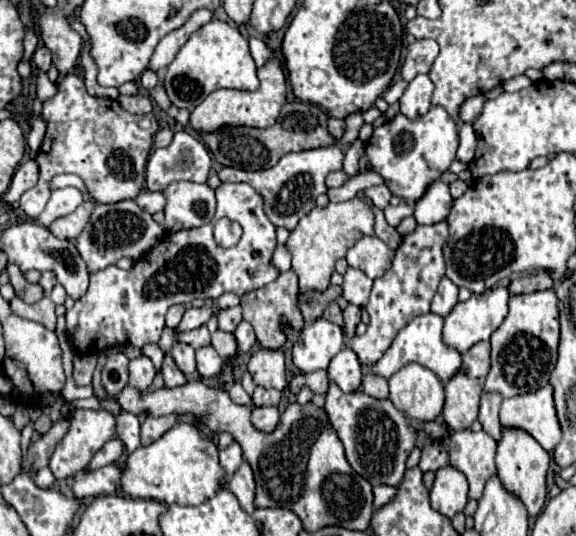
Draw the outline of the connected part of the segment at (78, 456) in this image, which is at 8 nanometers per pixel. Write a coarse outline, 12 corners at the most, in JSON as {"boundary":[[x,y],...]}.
{"boundary":[[75,409],[49,469],[67,479],[115,435],[109,411]]}

